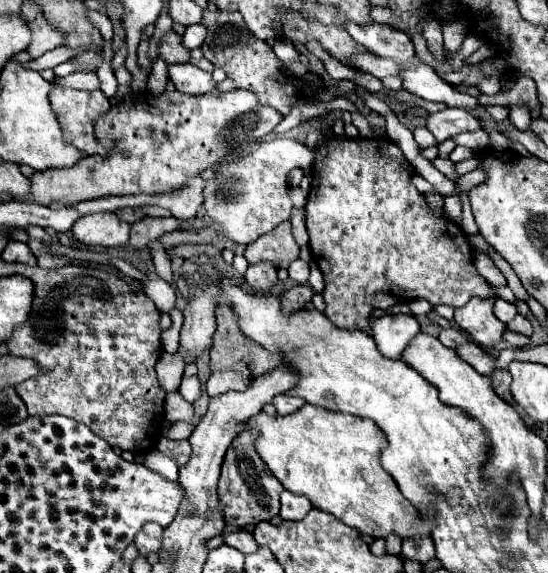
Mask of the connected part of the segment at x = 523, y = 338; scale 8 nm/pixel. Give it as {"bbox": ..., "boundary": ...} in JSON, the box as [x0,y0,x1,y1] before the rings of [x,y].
{"bbox":[503,329,529,349],"boundary":[[[509,329],[505,331],[503,339],[505,339],[507,343],[511,343],[513,347],[519,347],[519,349],[523,349],[523,347],[529,345],[529,337],[527,337],[527,335],[519,335],[519,333],[513,333],[513,331],[509,331]]]}

